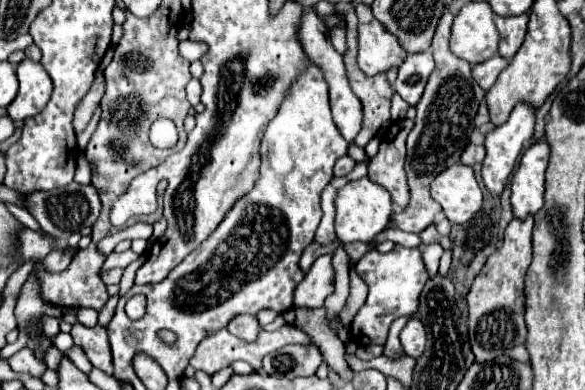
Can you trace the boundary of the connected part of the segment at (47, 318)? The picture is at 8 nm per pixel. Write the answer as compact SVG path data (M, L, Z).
M42 315L40 321L44 323L44 333L48 335L48 339L54 339L54 335L60 331L60 327L58 327L58 319L52 317L52 315Z

